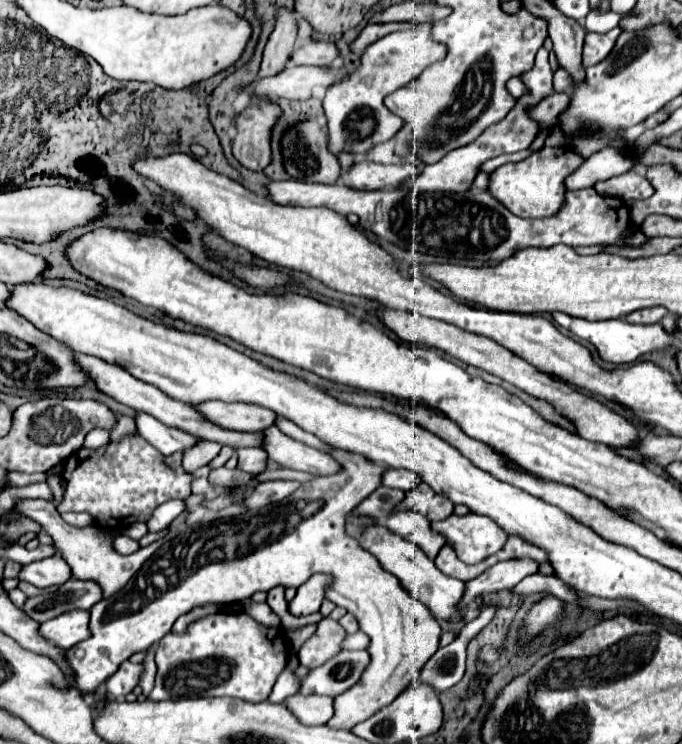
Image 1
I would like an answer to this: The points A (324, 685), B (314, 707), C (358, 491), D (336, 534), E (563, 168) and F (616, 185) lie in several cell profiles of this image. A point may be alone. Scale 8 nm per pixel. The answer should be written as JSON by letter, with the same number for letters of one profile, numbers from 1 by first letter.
{"A":1,"B":2,"C":3,"D":3,"E":4,"F":5}

